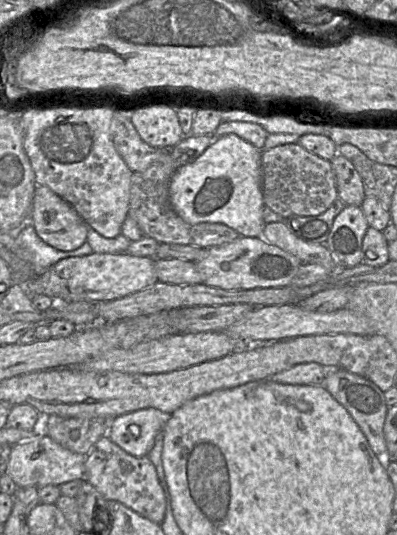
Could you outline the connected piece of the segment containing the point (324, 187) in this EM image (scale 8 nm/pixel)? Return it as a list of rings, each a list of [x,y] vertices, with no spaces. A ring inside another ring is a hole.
[[[298,143],[262,150],[261,166],[264,204],[283,217],[320,215],[338,198],[331,161],[311,153]]]

